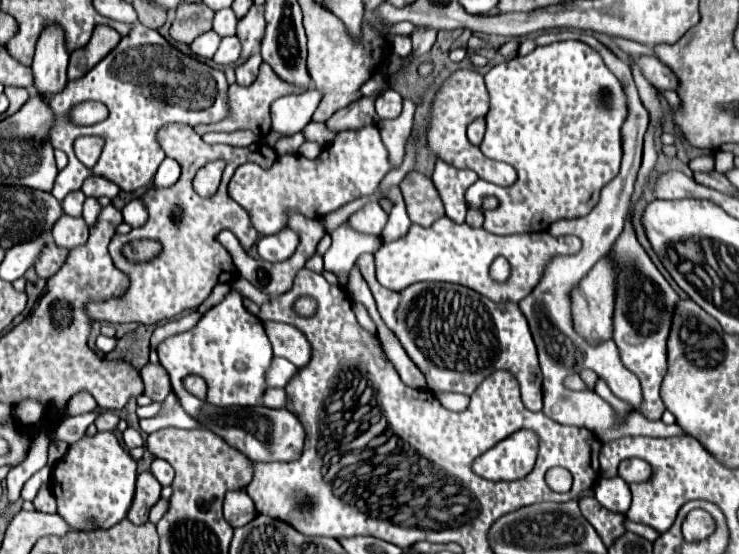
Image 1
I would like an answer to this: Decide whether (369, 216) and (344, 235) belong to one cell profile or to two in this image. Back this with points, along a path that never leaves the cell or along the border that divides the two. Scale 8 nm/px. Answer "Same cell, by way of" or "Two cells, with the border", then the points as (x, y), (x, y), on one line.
Two cells, with the border (346, 223), (348, 225), (351, 225), (351, 228), (359, 229), (359, 232), (366, 232), (367, 234), (379, 235)

